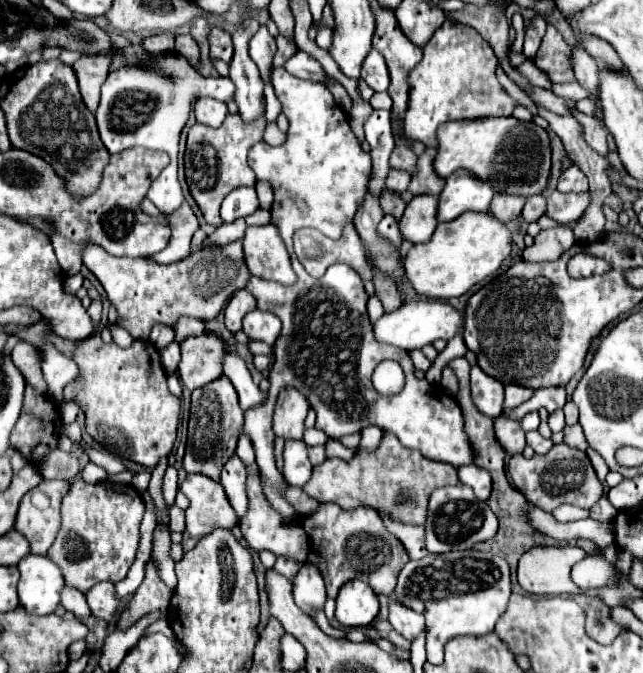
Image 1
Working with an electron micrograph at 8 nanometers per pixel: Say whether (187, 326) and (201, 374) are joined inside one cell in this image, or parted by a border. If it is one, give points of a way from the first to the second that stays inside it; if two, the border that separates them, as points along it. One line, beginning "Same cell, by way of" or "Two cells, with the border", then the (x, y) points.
Two cells, with the border (180, 344), (182, 343), (182, 341), (185, 341), (188, 337), (198, 336), (206, 331)

